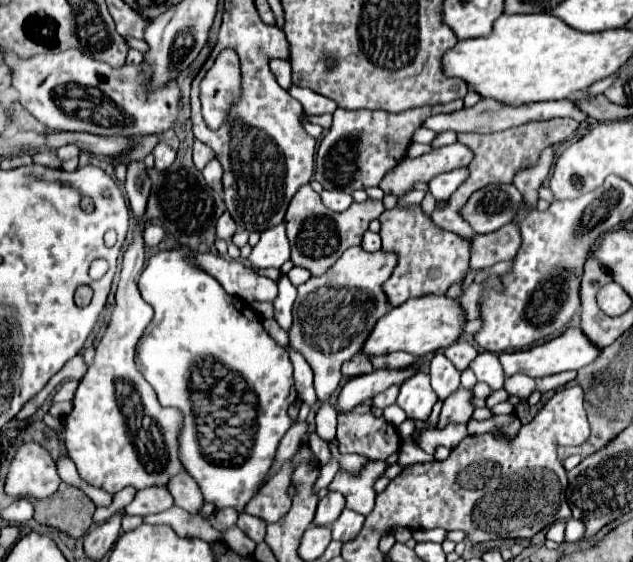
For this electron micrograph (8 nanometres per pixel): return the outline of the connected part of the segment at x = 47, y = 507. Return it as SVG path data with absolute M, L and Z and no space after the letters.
M64 484L52 496L44 500L32 500L32 504L36 508L36 522L54 526L72 538L80 538L88 532L96 510L84 492L66 492Z

